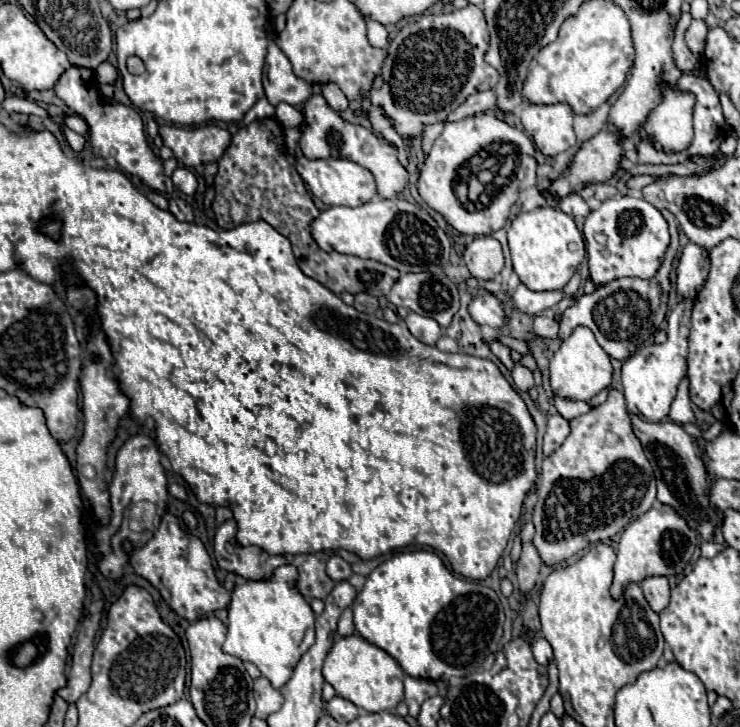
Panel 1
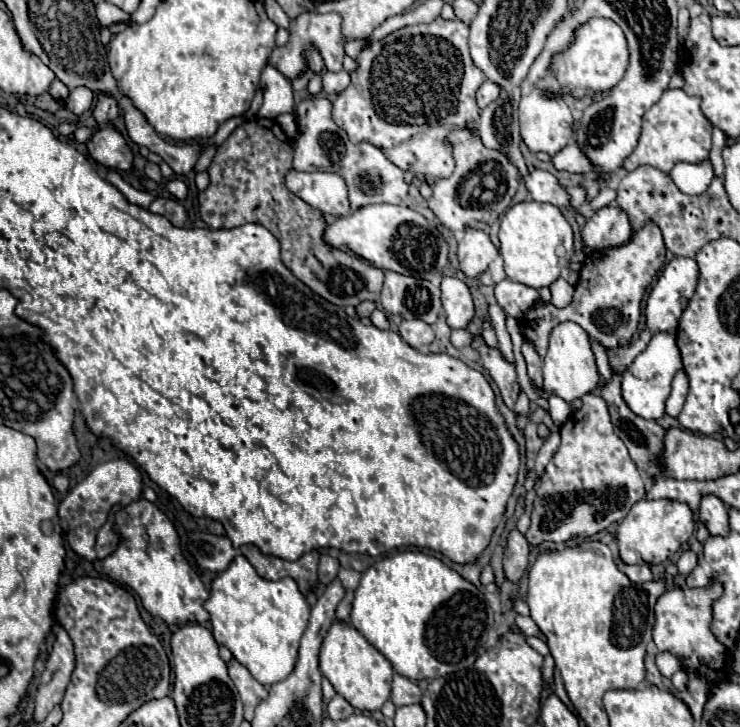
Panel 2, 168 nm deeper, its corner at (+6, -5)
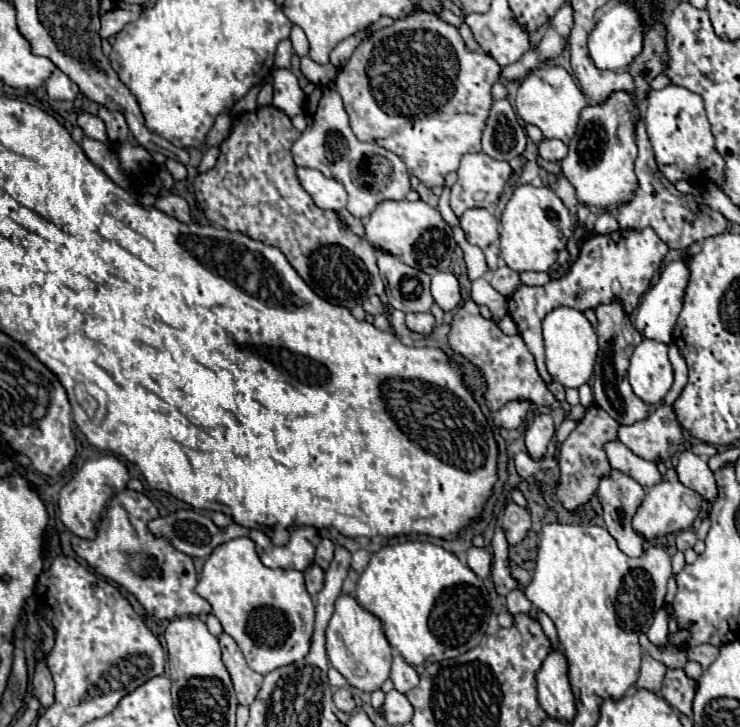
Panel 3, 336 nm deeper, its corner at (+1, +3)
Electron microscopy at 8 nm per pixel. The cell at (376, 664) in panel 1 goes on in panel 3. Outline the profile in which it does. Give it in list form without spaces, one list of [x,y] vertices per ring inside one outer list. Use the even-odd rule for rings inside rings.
[[[342,593],[336,601],[336,611],[326,629],[326,653],[330,665],[338,669],[340,675],[360,691],[372,693],[380,689],[382,683],[390,677],[392,653],[390,653],[390,643],[384,637],[382,625],[372,613],[364,611],[350,595]]]

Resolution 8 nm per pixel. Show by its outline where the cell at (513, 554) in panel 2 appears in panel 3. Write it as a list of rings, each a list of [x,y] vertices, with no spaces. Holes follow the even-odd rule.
[[[516,503],[506,505],[504,517],[502,517],[502,529],[506,533],[506,539],[510,545],[518,545],[526,539],[530,531],[530,513],[528,509],[518,507]]]

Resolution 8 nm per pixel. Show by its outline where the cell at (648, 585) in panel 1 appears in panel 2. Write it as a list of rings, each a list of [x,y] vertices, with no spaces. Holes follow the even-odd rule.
[[[619,557],[615,559],[617,561],[617,567],[633,581],[633,583],[645,583],[645,581],[653,581],[653,575],[651,575],[651,569],[649,565],[625,565]]]

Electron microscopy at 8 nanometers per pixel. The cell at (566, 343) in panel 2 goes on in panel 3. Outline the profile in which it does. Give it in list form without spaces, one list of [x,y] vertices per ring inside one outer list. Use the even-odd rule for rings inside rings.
[[[558,307],[544,317],[542,327],[544,327],[544,343],[546,343],[546,367],[550,377],[562,383],[564,387],[576,387],[576,389],[588,383],[598,355],[598,339],[594,327],[584,317],[584,313],[570,307]]]

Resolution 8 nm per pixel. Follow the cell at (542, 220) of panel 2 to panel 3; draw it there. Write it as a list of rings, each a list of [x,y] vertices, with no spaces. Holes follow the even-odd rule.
[[[518,185],[508,201],[502,217],[500,231],[500,257],[518,273],[524,271],[550,271],[558,261],[558,253],[566,249],[568,239],[574,235],[574,221],[560,197],[550,187]]]

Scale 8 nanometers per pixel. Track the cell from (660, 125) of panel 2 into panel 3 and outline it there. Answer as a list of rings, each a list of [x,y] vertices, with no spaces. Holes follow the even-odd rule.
[[[666,85],[660,91],[650,91],[644,107],[644,125],[656,155],[656,163],[662,173],[670,177],[670,181],[676,183],[686,179],[696,183],[698,179],[704,179],[722,185],[724,161],[714,147],[714,135],[710,131],[704,101],[700,95],[680,85]]]

